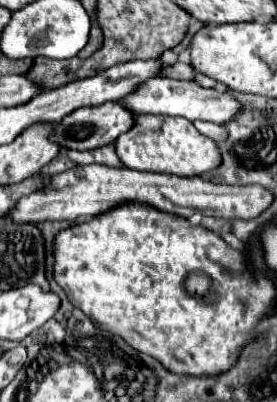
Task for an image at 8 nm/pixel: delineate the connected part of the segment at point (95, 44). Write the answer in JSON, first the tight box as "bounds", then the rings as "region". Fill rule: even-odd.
{"bounds":[78,18,104,58],"region":[[[92,18],[92,32],[90,32],[90,40],[88,40],[88,44],[82,48],[82,52],[80,52],[78,56],[80,56],[80,58],[88,58],[88,56],[94,54],[96,50],[100,50],[102,44],[104,44],[102,30],[100,30],[100,26],[96,24],[96,20]]]}

